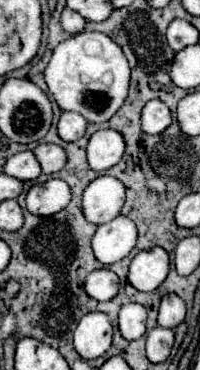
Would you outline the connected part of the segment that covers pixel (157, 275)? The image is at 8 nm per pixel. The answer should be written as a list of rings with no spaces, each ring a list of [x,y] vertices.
[[[161,246],[139,252],[129,266],[129,284],[141,292],[155,292],[169,272],[169,256]]]

